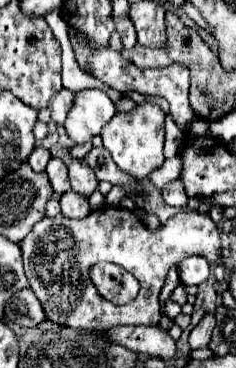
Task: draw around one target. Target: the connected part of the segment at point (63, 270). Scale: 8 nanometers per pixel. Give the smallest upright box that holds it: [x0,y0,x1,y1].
[20,207,220,331]

